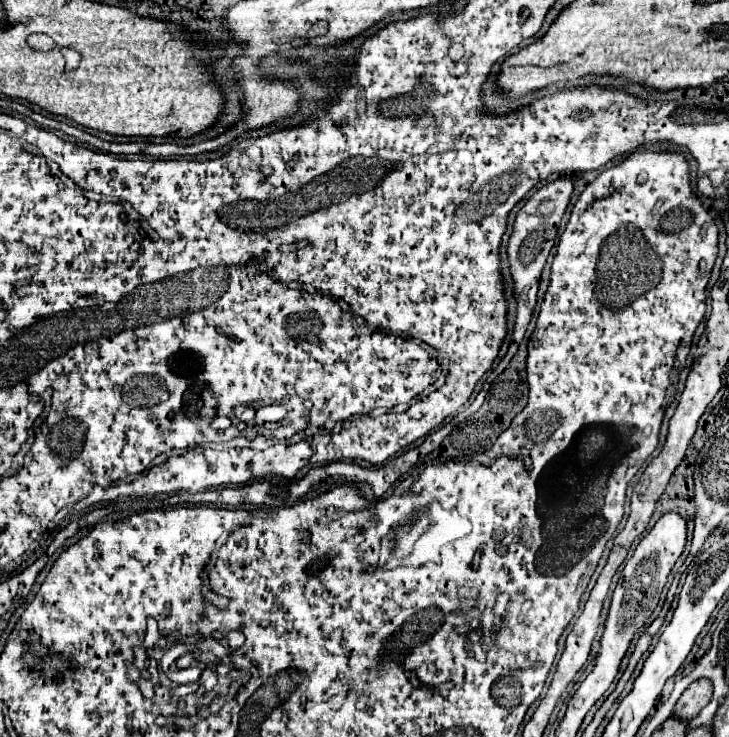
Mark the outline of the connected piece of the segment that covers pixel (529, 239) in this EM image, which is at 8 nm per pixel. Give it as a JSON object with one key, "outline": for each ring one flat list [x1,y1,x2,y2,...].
{"outline":[[557,178,549,184,545,184,543,188,539,188,527,202,525,206,519,210,515,226,513,226,513,234,509,238,509,264,511,264,511,274,513,274,513,282,515,282,515,298,517,298,517,322,515,322,511,343,507,354,500,361,495,372,505,370,511,359,516,354,520,342,523,340,527,332,527,326,531,322,535,304,537,304,537,290,539,290,539,280,541,280,541,272,545,268,547,256,551,254,551,248,555,244,557,238,557,226,561,224,561,218,565,214,565,208,569,204,573,192,573,182,567,178]]}

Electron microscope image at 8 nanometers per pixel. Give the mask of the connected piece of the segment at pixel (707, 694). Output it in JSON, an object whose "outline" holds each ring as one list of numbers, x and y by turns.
{"outline":[[697,680,697,682,693,682,693,684,683,692,683,696,679,698,673,714,681,716,683,720,695,718,695,716,699,714,699,710,711,700,711,694,713,694,711,680]]}

